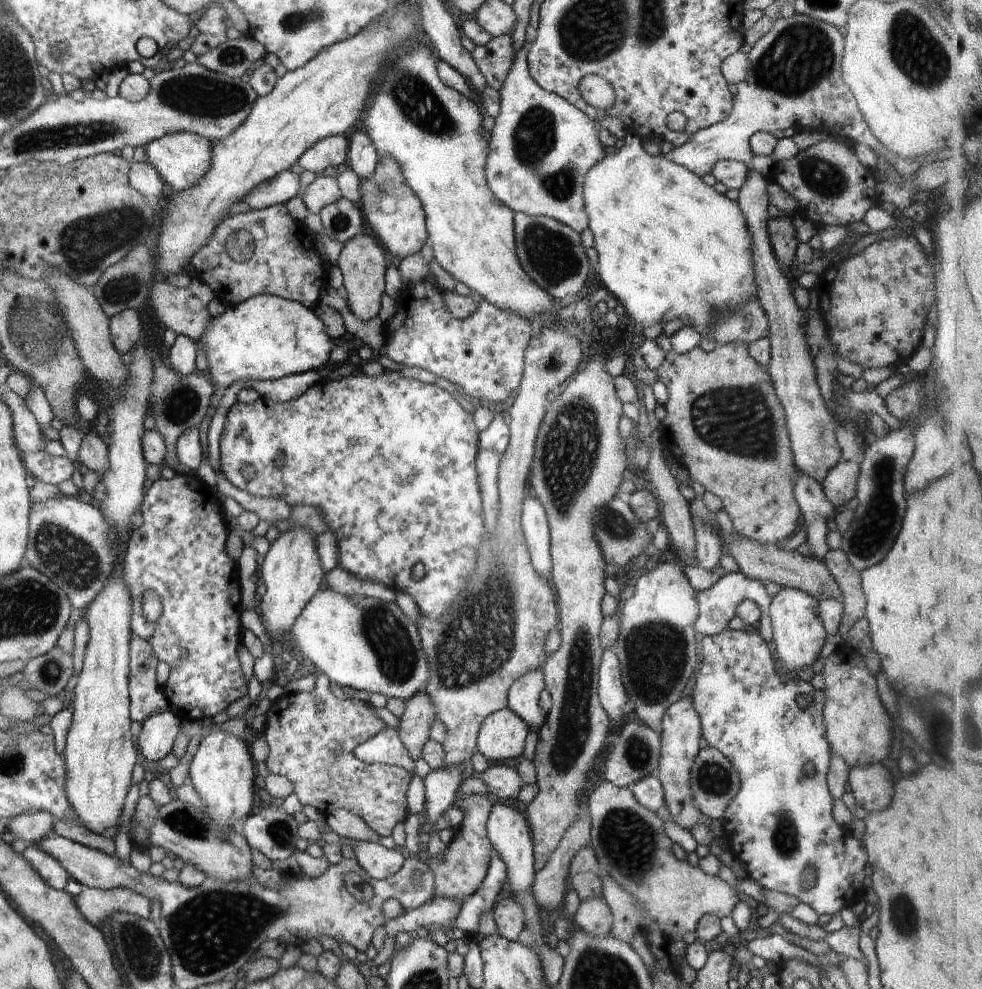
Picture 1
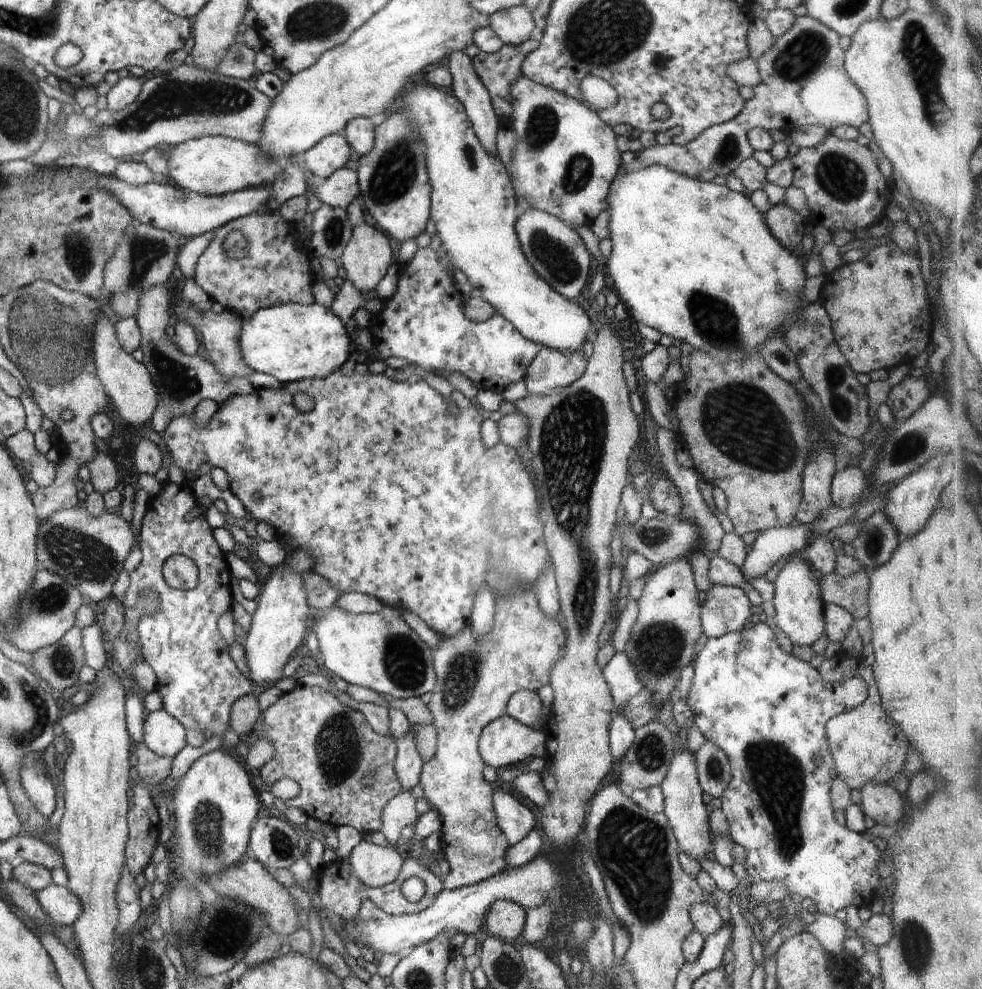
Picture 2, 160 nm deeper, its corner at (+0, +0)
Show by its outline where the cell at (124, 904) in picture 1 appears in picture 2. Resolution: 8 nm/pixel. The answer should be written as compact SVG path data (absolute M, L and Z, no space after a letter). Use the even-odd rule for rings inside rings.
M52 884L33 893L41 909L54 925L71 927L81 915L82 907L79 898L66 887Z

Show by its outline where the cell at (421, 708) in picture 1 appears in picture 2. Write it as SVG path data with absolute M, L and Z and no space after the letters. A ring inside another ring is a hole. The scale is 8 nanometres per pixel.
M412 728L407 735L395 740L394 743L397 746L395 769L398 782L404 791L411 791L420 782L424 763L417 751Z

